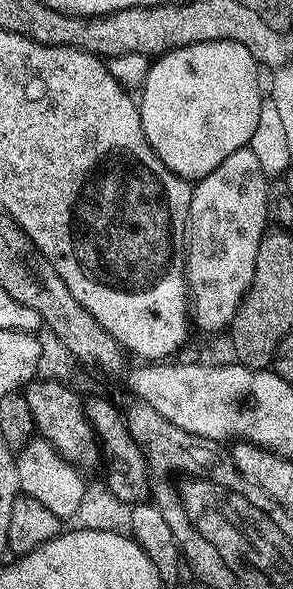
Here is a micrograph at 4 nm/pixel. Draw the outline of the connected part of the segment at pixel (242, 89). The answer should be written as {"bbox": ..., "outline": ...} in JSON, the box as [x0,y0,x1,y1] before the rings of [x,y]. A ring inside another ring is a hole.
{"bbox":[138,39,266,181],"outline":[[[229,39],[202,41],[165,51],[151,64],[138,95],[142,129],[153,153],[174,174],[189,181],[199,181],[214,173],[230,153],[238,153],[238,149],[253,142],[251,139],[260,127],[260,119],[262,123],[266,106],[260,96],[260,71],[262,67],[254,52]]]}

